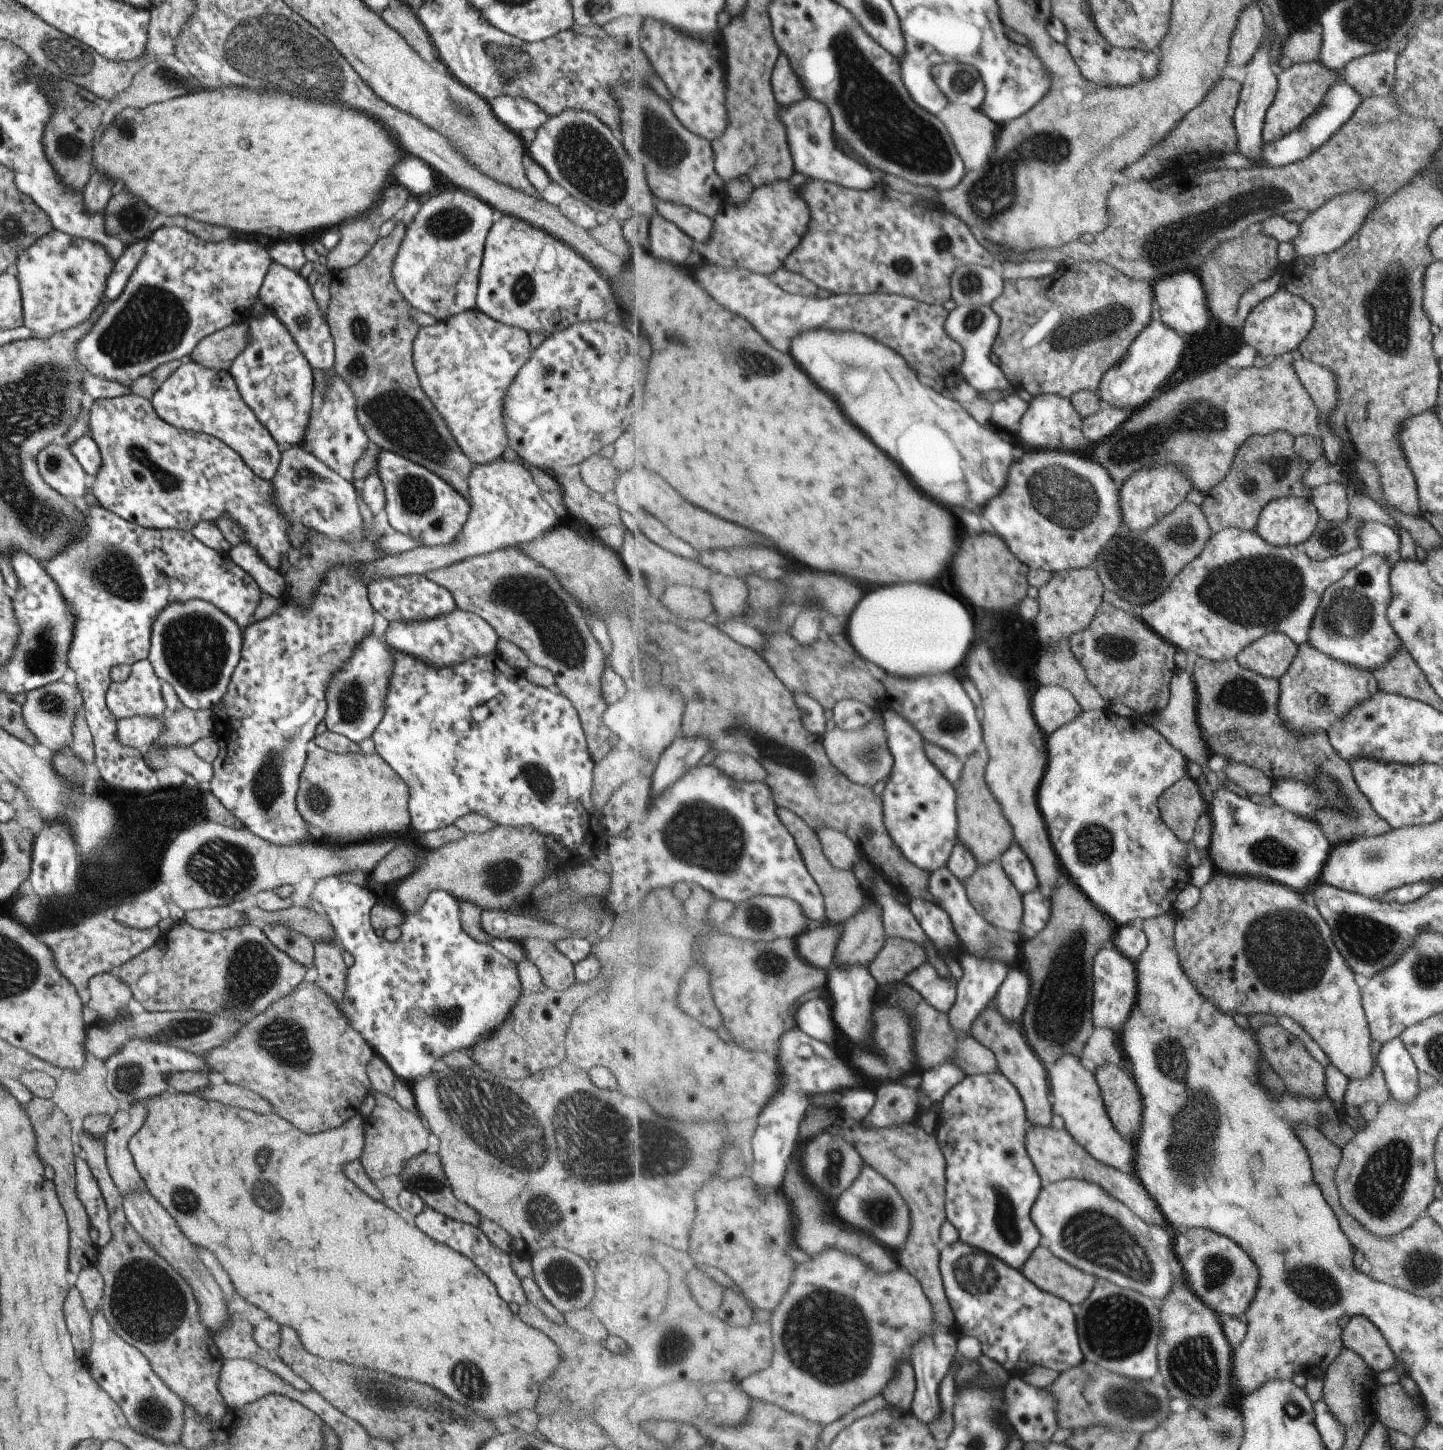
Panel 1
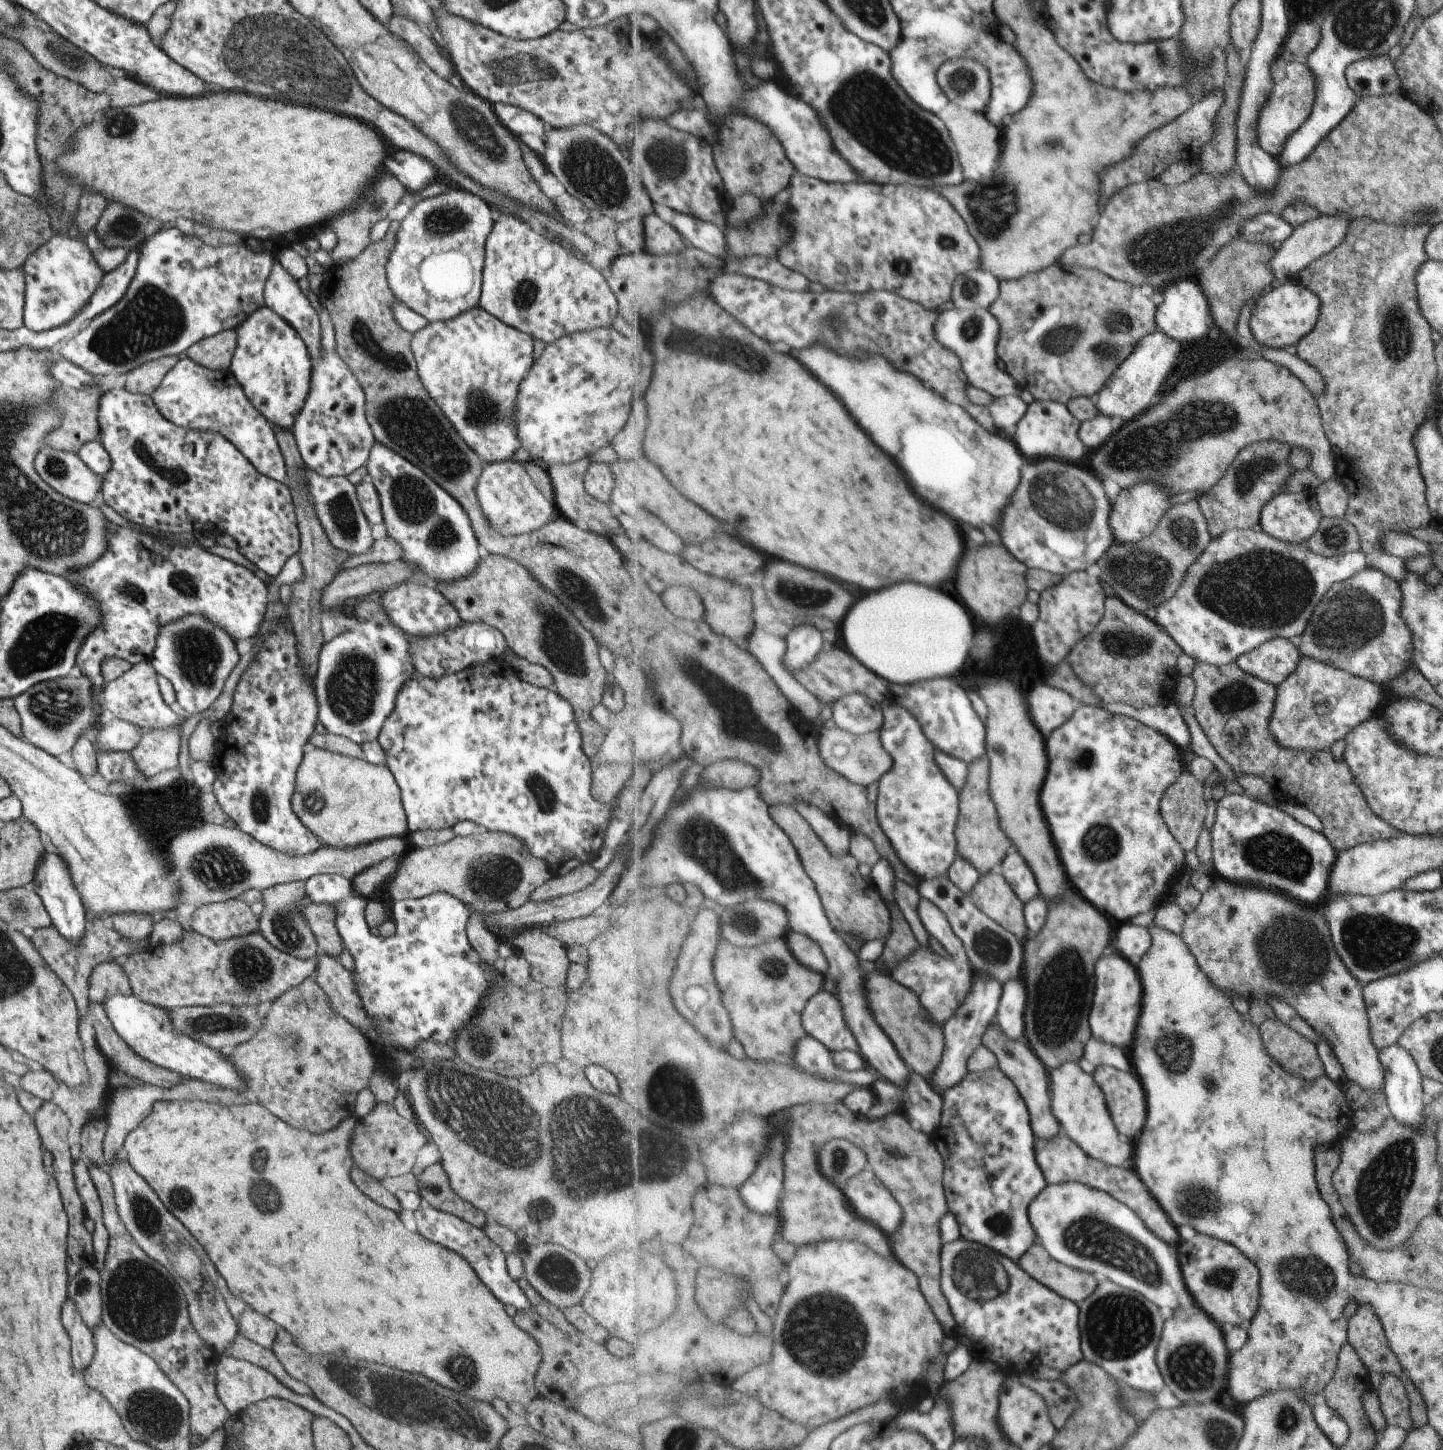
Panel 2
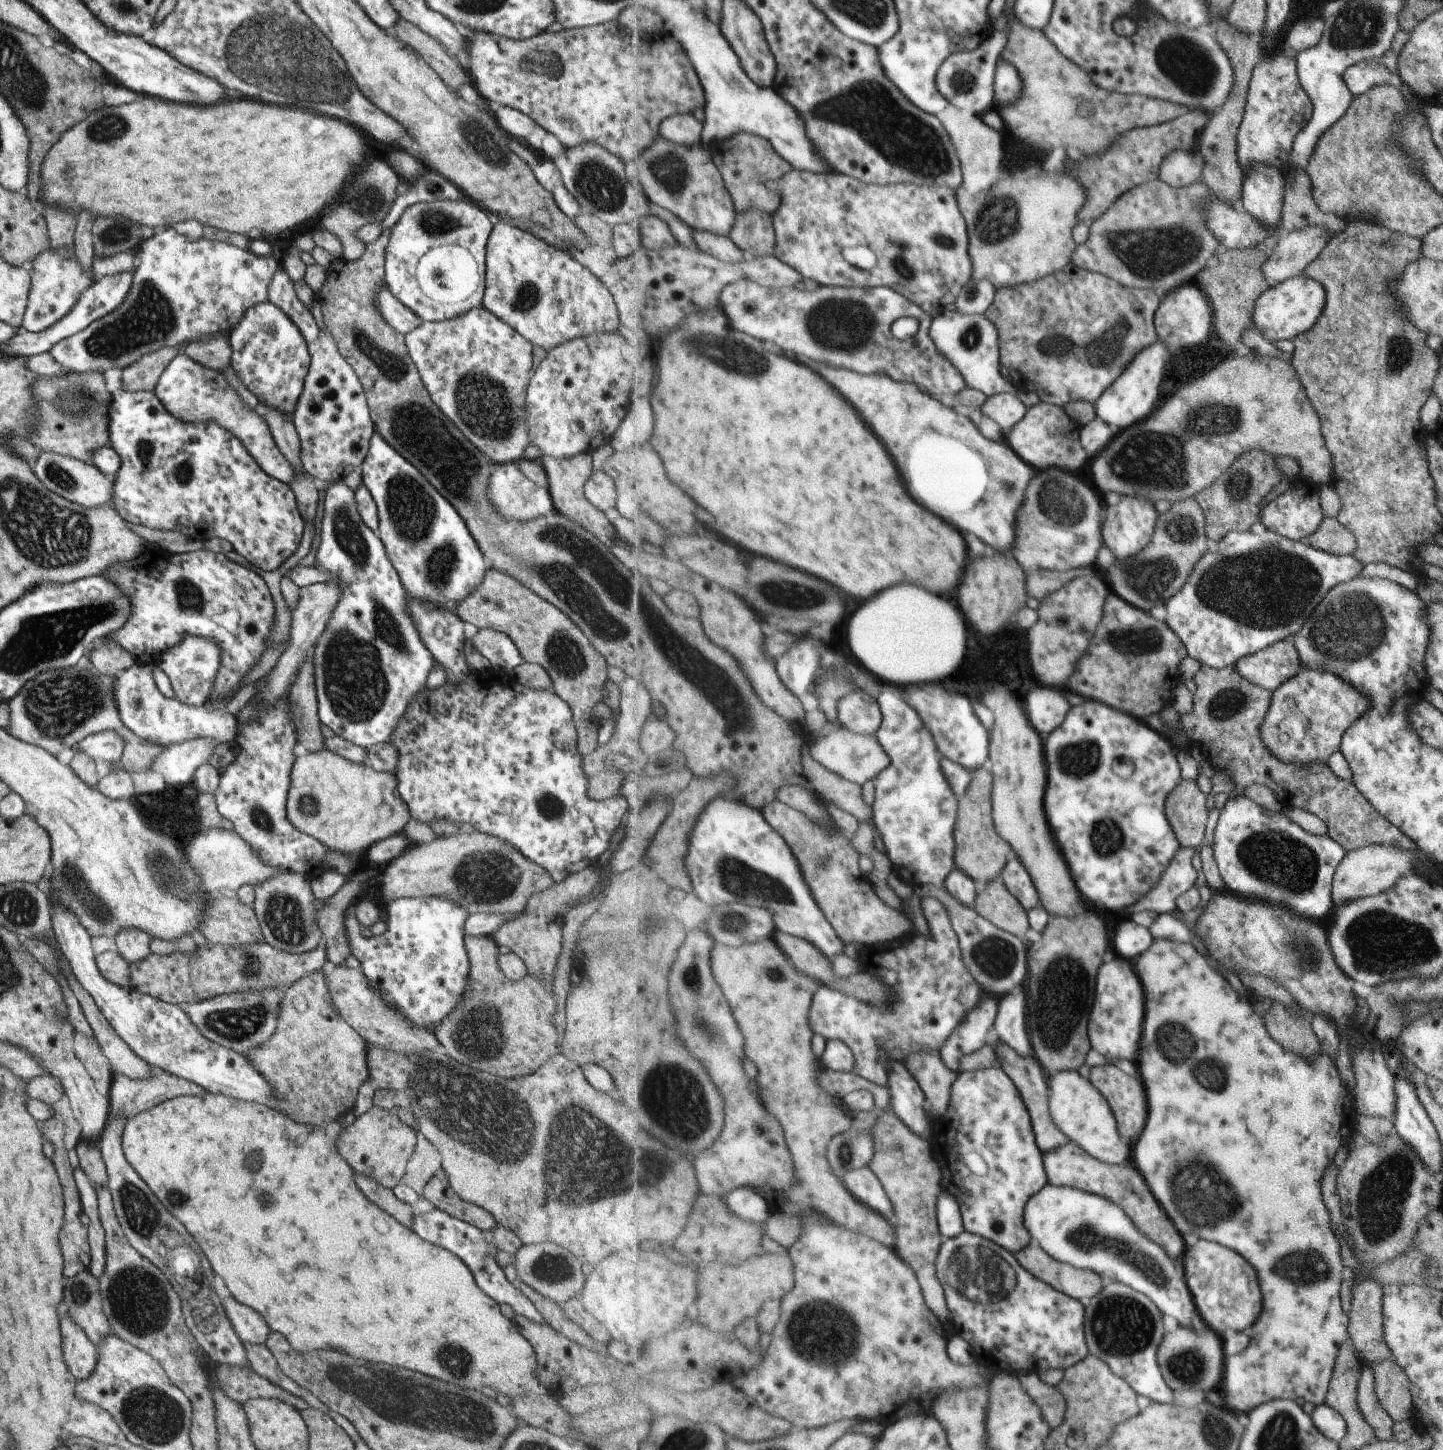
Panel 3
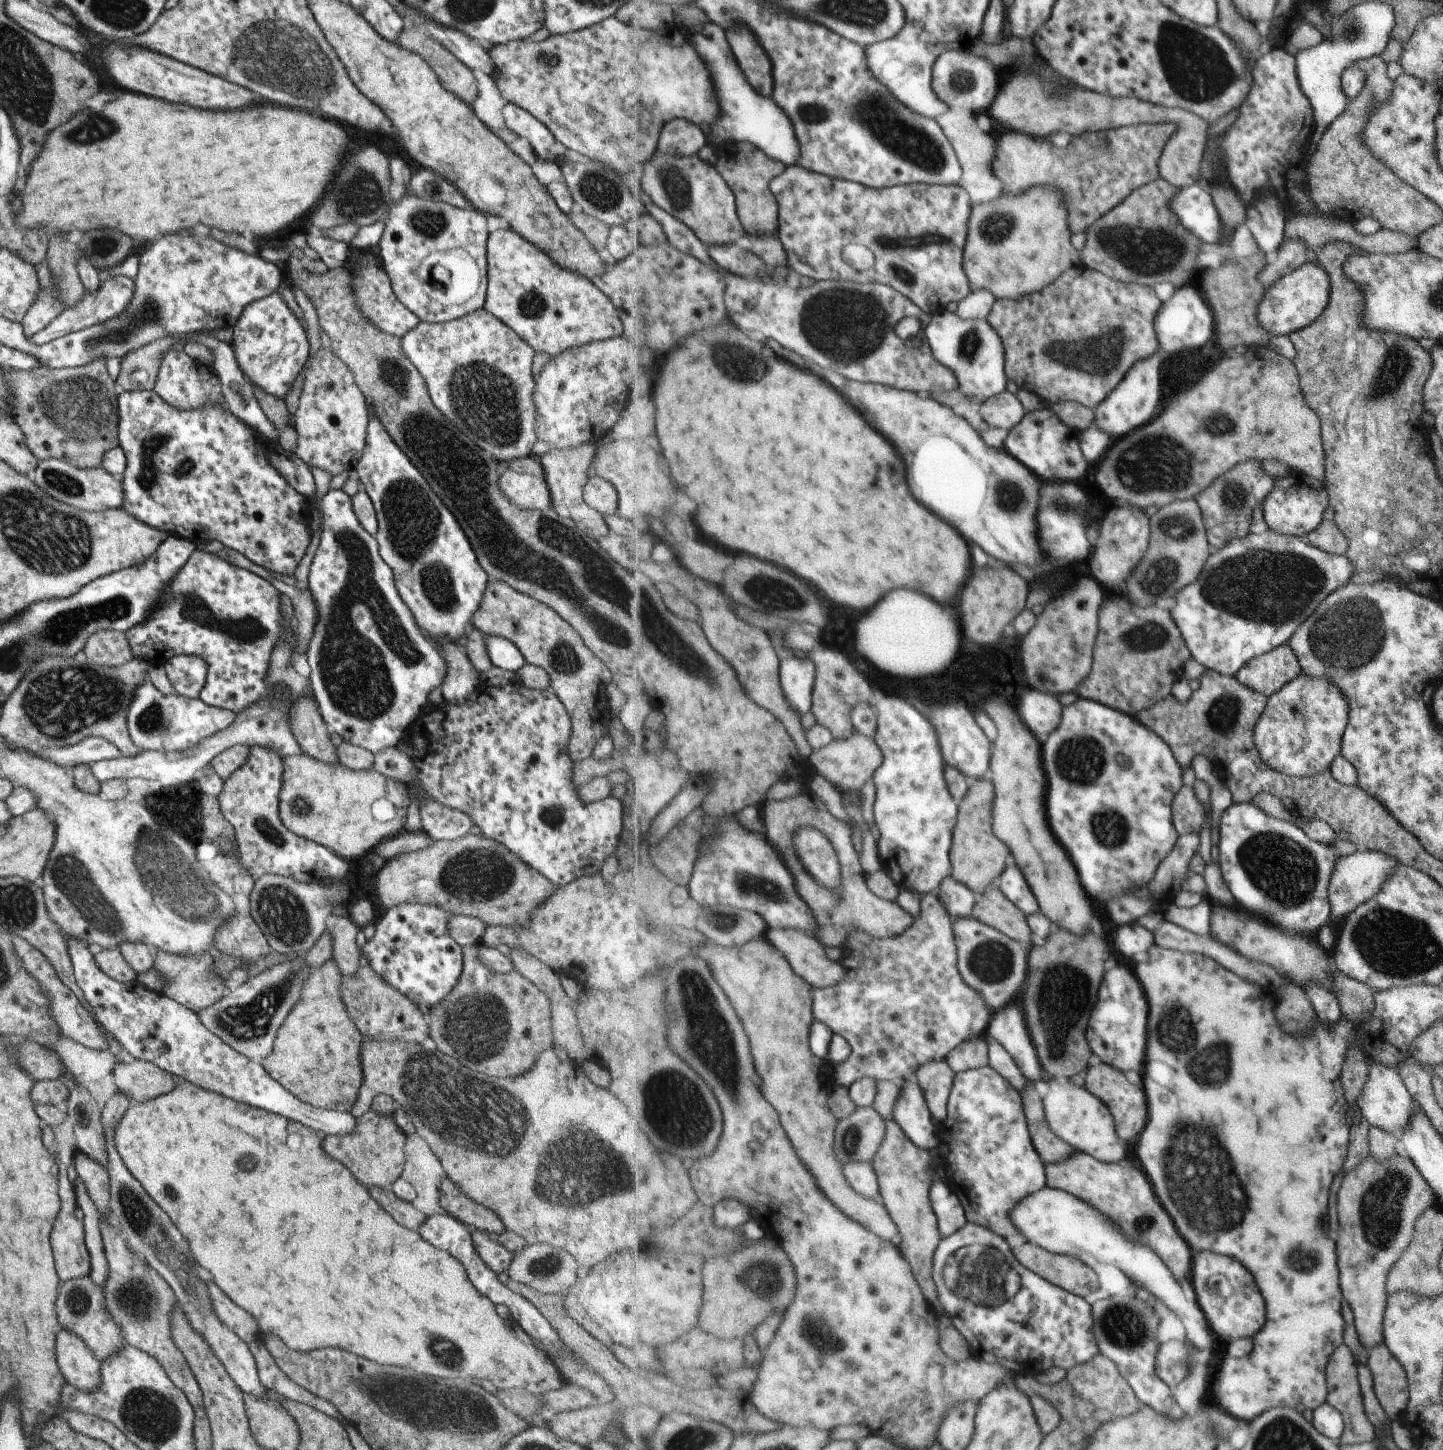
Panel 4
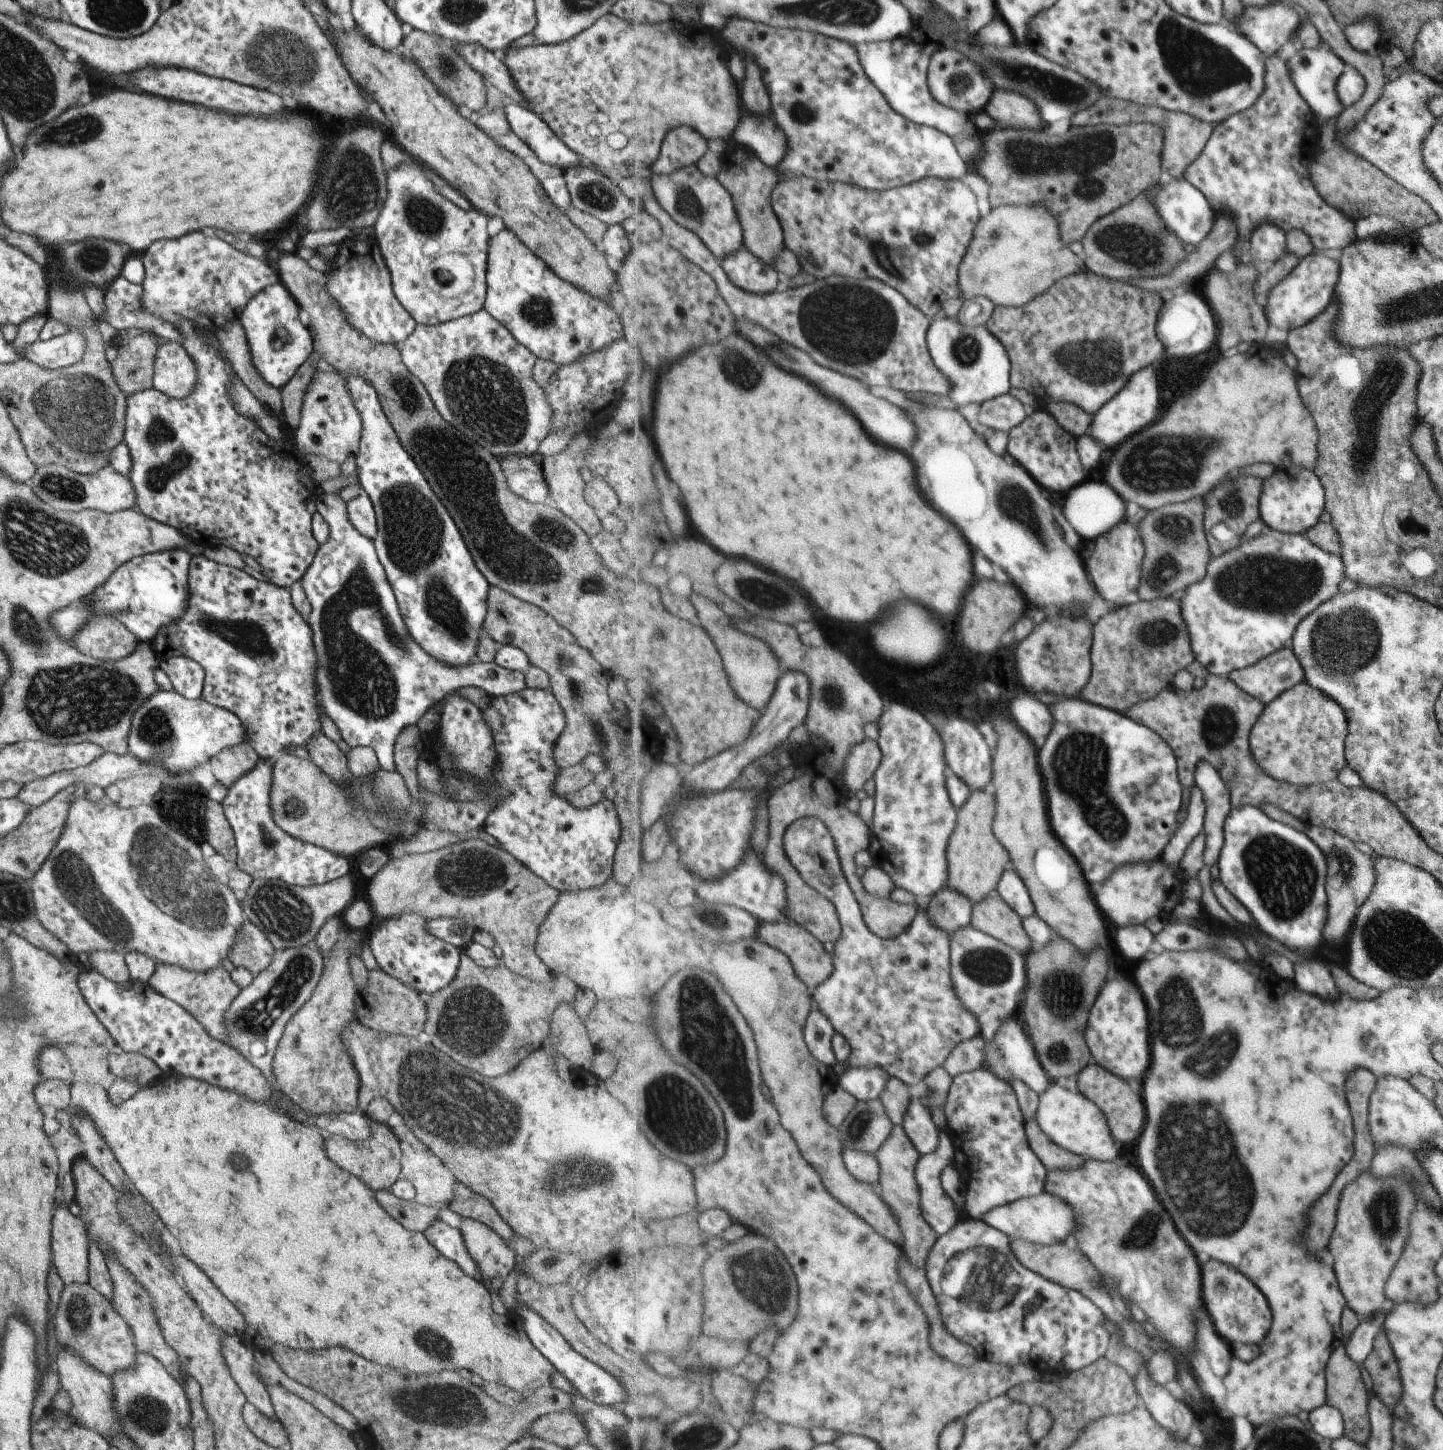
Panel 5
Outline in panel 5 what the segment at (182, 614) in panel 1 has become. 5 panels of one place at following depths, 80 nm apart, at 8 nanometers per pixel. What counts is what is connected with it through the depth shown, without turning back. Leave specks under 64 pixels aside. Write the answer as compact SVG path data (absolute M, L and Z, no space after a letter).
M185 656L168 657L160 661L161 670L172 685L172 691L187 700L201 698L204 671L197 662Z

